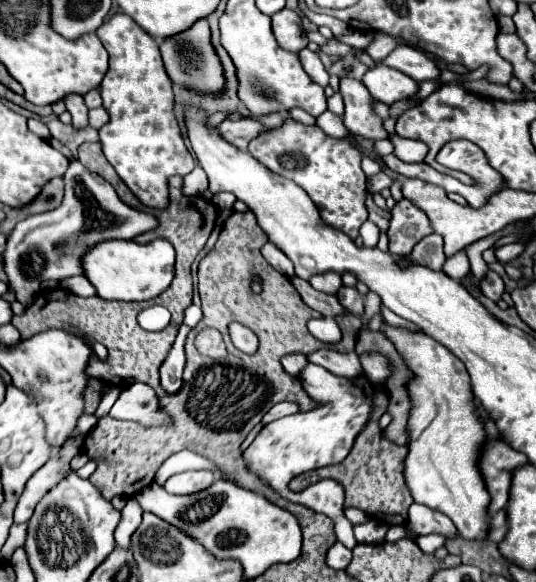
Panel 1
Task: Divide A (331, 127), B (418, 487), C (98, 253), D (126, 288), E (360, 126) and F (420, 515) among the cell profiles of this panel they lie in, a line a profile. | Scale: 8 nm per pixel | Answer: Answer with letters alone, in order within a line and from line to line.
A
B
C D
E
F

